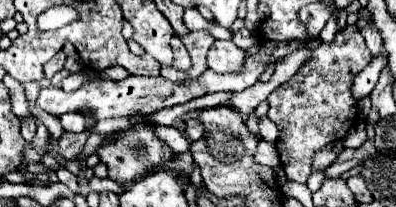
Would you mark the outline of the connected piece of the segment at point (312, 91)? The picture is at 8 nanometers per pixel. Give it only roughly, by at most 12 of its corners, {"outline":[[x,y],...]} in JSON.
{"outline":[[354,26],[322,42],[268,116],[288,180],[344,138],[354,76],[372,54]]}

